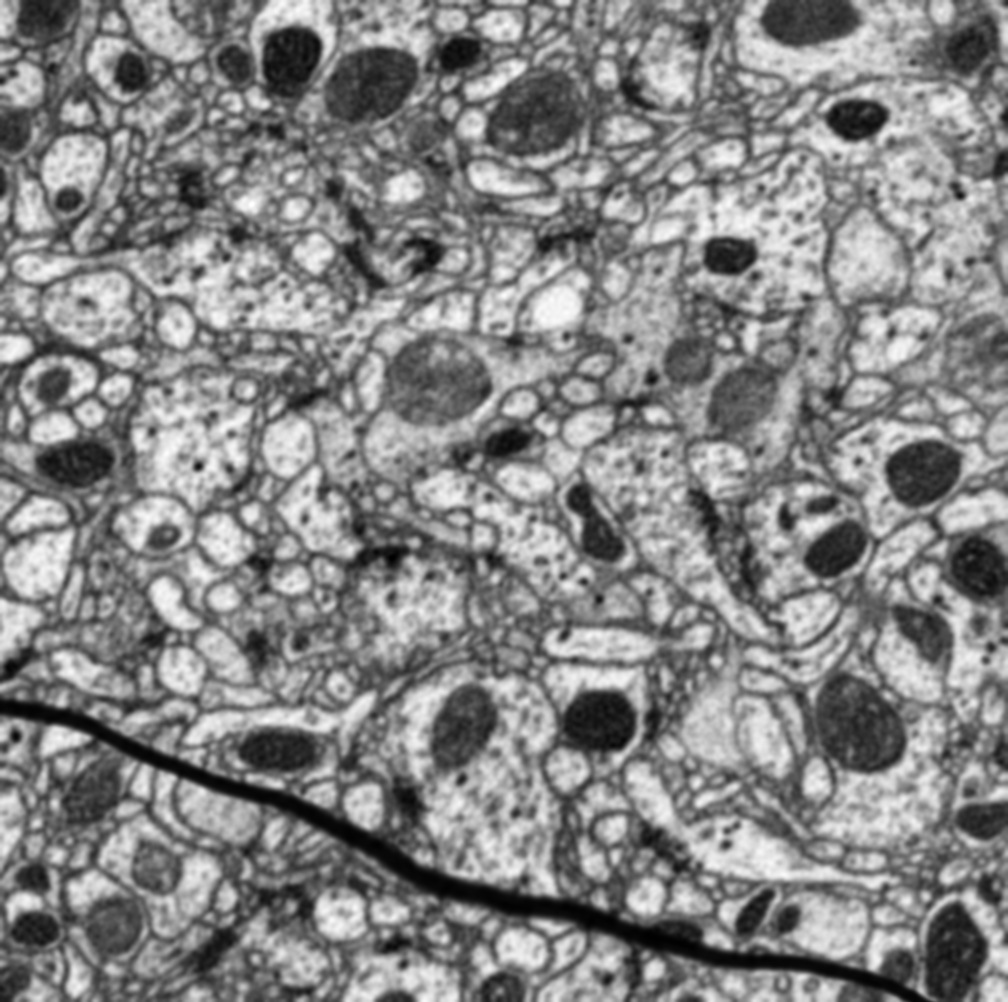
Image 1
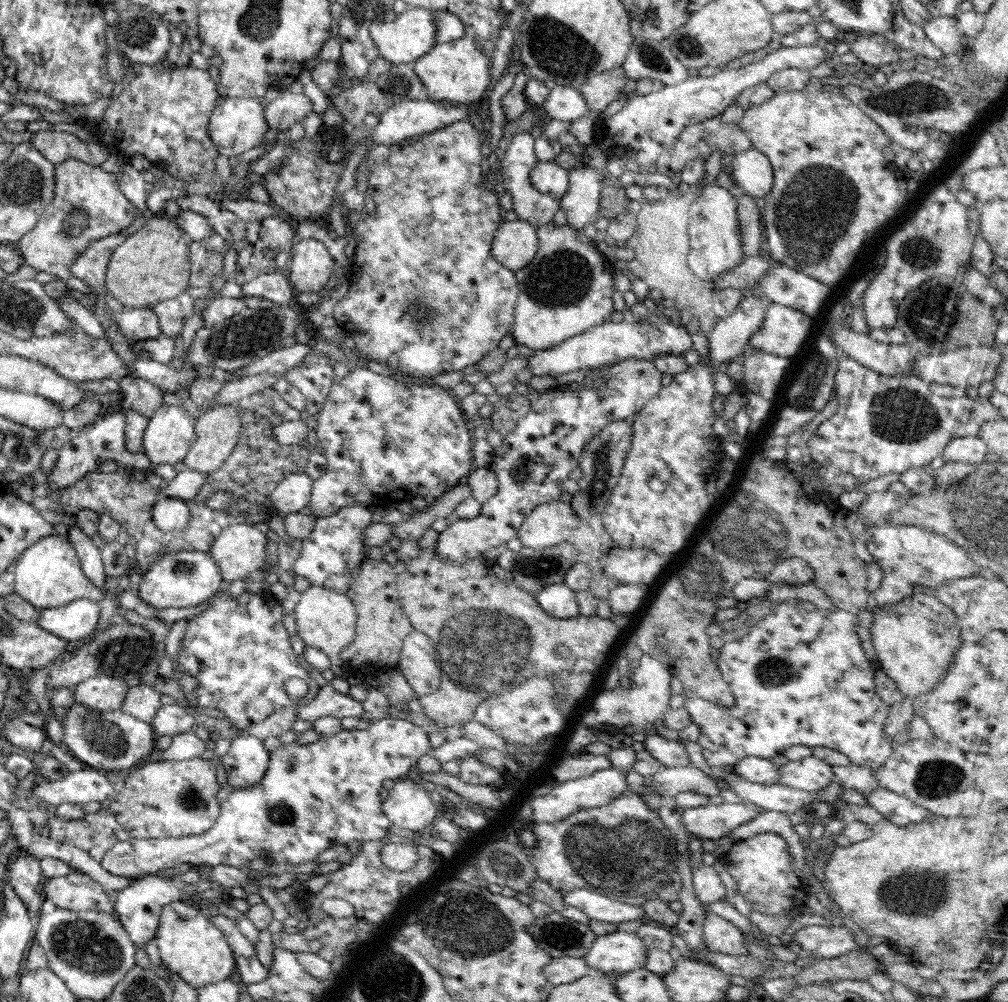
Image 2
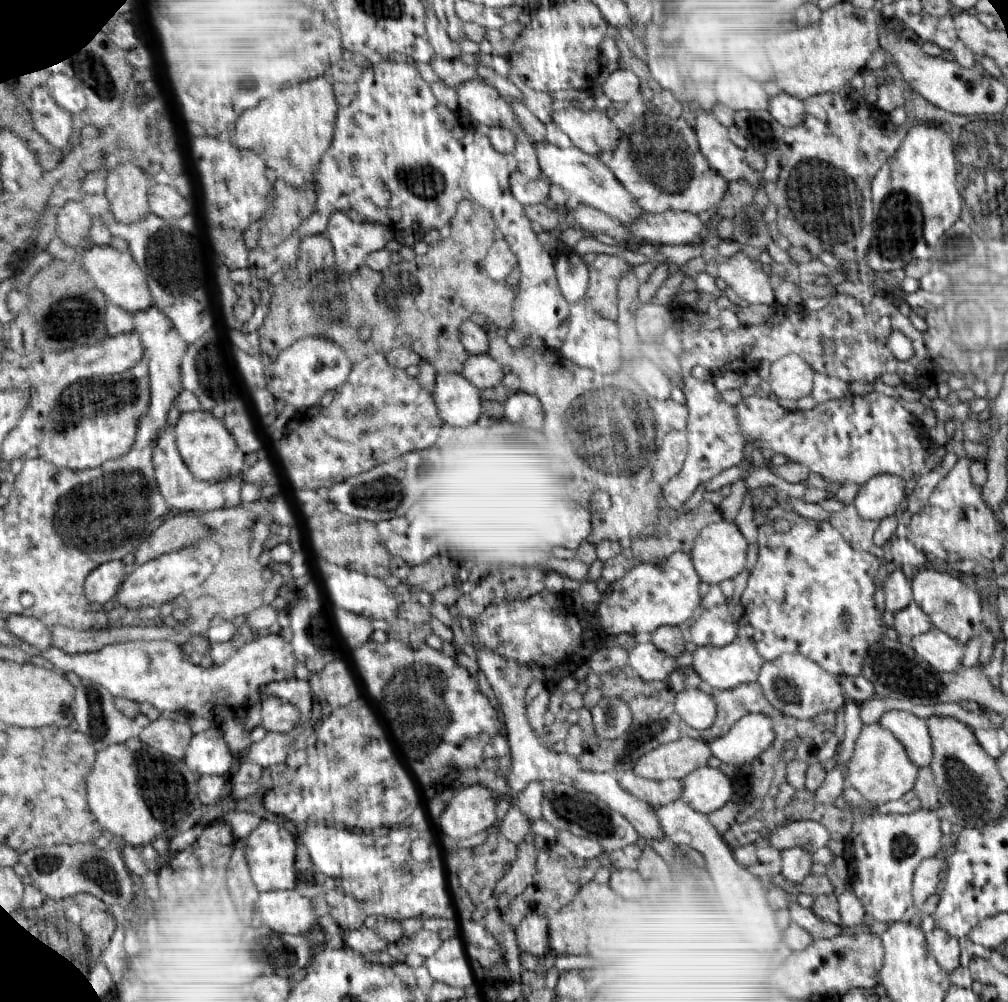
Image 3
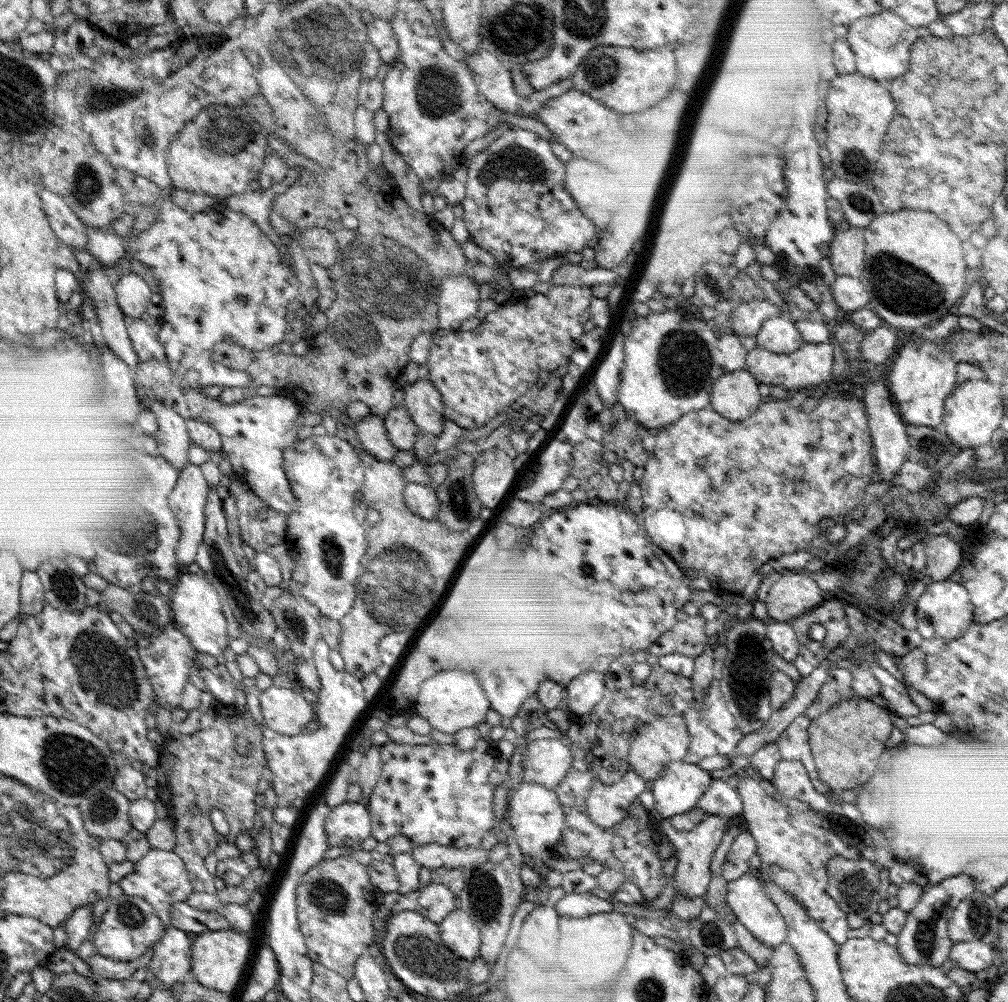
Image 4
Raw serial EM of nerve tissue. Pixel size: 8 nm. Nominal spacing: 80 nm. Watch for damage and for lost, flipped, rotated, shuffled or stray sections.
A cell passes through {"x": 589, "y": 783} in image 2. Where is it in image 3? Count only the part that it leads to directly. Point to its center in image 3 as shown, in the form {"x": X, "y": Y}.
{"x": 671, "y": 226}

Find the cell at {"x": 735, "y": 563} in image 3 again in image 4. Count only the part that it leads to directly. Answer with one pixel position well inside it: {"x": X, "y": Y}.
{"x": 450, "y": 700}

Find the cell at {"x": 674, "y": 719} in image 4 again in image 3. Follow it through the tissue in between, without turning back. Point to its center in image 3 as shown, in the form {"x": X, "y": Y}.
{"x": 675, "y": 760}

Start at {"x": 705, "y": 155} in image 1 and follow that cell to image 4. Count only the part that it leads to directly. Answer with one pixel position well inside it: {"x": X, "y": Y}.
{"x": 133, "y": 294}

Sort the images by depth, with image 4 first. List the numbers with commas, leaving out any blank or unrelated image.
4, 2, 1, 3

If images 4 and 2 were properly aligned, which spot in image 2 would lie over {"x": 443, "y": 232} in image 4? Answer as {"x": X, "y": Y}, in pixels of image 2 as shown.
{"x": 768, "y": 458}

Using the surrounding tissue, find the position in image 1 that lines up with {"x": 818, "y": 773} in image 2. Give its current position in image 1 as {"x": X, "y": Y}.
{"x": 747, "y": 150}

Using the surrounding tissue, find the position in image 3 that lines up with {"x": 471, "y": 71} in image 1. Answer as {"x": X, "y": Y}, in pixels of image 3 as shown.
{"x": 738, "y": 140}

